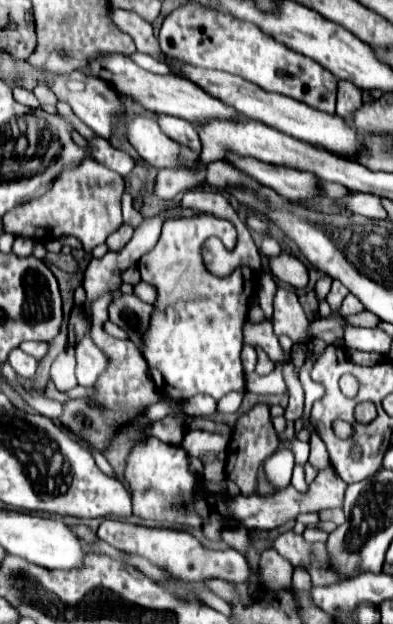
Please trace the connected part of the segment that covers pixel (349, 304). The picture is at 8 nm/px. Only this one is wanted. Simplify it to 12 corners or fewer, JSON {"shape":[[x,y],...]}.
{"shape":[[349,294],[337,314],[349,316],[363,308],[359,298]]}

